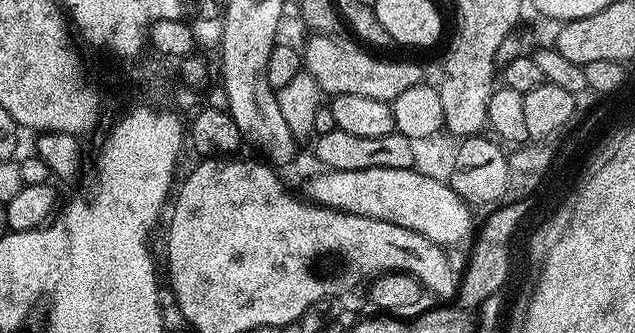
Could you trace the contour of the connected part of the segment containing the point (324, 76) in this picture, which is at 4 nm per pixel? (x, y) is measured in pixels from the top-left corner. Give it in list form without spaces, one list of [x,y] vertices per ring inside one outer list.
[[[313,33],[312,39],[302,46],[302,66],[325,95],[353,94],[370,96],[370,100],[392,102],[406,88],[421,85],[420,66],[416,62],[391,62],[388,58],[375,58],[363,45],[355,41],[343,42],[340,36]]]

